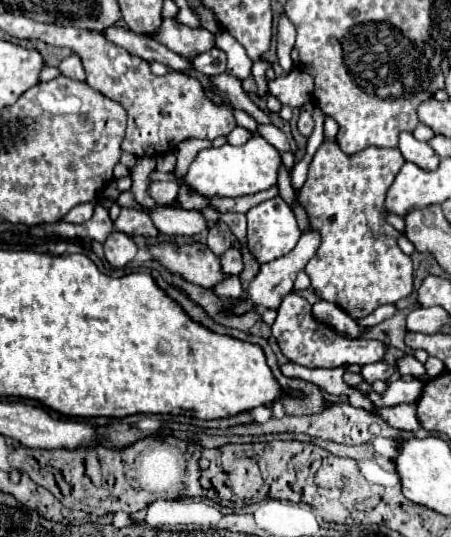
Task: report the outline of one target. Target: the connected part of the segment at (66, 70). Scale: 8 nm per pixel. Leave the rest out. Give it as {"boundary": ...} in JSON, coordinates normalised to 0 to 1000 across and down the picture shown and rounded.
{"boundary":[[[162,99],[162,102],[153,102],[149,110],[140,110],[140,114],[135,114],[131,132],[135,132],[135,140],[144,140],[144,143],[171,147],[171,151],[188,151],[188,136],[184,136],[180,110],[175,110],[166,99]]]}

